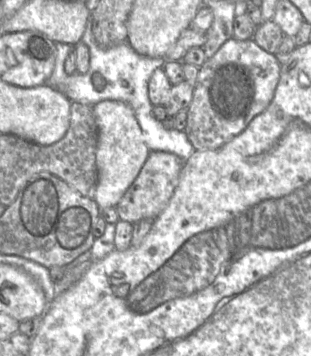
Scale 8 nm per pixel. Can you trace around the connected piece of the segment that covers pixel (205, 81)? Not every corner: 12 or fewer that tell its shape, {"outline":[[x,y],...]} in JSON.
{"outline":[[231,37],[199,67],[184,132],[221,147],[271,103],[281,64]]}

